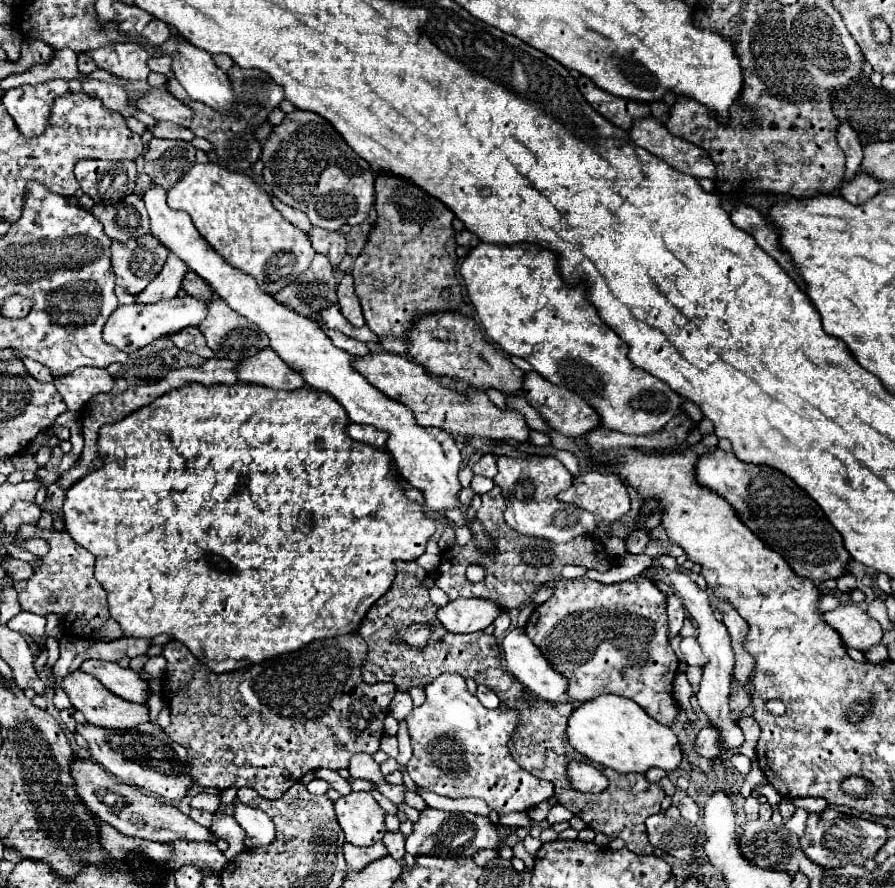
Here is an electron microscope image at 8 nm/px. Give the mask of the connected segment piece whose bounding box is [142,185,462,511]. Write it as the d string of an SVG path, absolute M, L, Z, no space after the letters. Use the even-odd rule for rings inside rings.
M152 185L142 195L148 215L150 215L150 229L152 235L166 245L176 257L180 257L192 271L196 271L204 281L208 281L236 313L244 315L246 319L254 321L264 333L270 337L270 347L296 371L304 375L304 381L312 385L318 391L330 393L348 413L352 423L370 423L380 431L388 433L386 449L390 451L398 473L410 481L412 487L420 489L426 497L426 509L428 511L442 511L442 509L454 509L462 507L458 501L458 491L462 489L458 483L458 471L460 471L460 449L450 433L444 433L444 429L436 427L420 427L416 425L412 411L406 405L400 405L398 401L388 399L384 393L380 393L376 387L372 387L354 367L352 361L356 359L350 353L344 353L342 349L336 349L330 341L330 337L318 327L316 321L300 317L296 311L288 309L286 305L280 305L274 301L272 295L264 293L258 283L228 265L210 245L208 241L198 233L188 213L172 211L166 203L166 189L160 185Z

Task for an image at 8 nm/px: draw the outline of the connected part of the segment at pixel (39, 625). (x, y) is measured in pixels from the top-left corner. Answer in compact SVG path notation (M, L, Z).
M20 611L16 617L12 617L8 621L8 627L22 633L22 635L30 635L40 649L46 649L46 619L42 615L36 613L28 613L28 611Z

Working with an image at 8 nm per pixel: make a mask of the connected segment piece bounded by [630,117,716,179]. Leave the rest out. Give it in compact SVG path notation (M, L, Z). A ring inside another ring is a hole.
M654 117L638 119L630 129L630 139L680 173L692 175L696 179L716 178L716 167L708 155L698 155L696 145L670 135Z

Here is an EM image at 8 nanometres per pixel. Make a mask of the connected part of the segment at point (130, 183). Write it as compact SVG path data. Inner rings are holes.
M82 159L74 167L74 175L94 203L118 203L134 191L136 163Z

